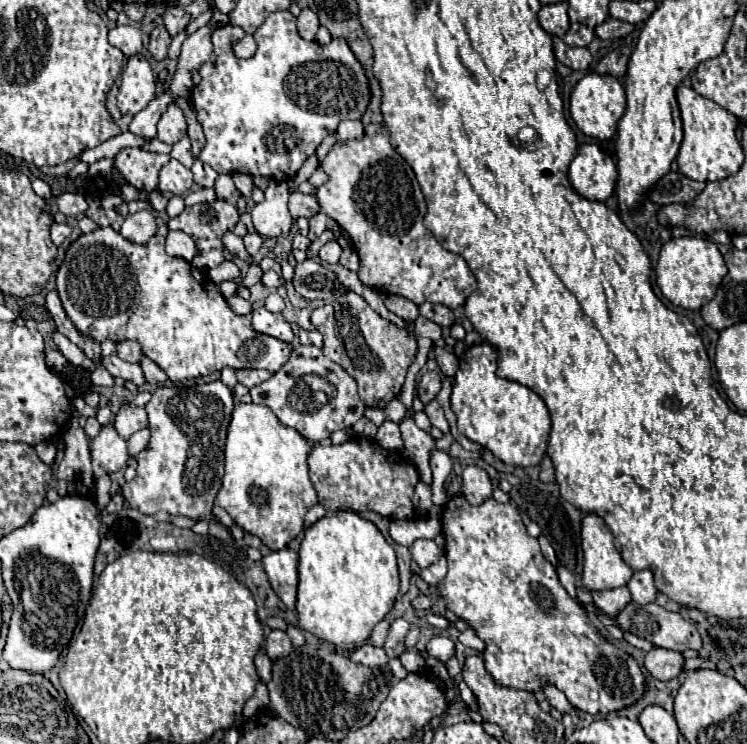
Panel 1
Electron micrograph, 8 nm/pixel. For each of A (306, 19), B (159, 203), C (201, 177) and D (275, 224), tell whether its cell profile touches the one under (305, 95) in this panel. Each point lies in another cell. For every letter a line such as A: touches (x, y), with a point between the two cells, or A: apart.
A: touches (300, 34)
B: apart
C: touches (208, 165)
D: touches (280, 180)

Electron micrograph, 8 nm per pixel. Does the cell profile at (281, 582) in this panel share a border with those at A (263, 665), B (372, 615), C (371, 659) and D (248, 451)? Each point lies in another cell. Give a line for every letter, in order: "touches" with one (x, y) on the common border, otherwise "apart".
A: apart
B: touches (298, 582)
C: apart
D: touches (280, 549)

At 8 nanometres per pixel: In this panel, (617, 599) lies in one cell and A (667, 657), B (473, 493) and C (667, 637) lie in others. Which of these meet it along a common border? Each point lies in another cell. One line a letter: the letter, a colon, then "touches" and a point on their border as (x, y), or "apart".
A: apart
B: apart
C: touches (623, 609)

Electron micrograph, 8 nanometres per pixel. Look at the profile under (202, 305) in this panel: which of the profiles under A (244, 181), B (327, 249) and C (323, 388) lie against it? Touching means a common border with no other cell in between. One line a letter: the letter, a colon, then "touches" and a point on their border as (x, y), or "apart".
A: apart
B: apart
C: touches (283, 363)

